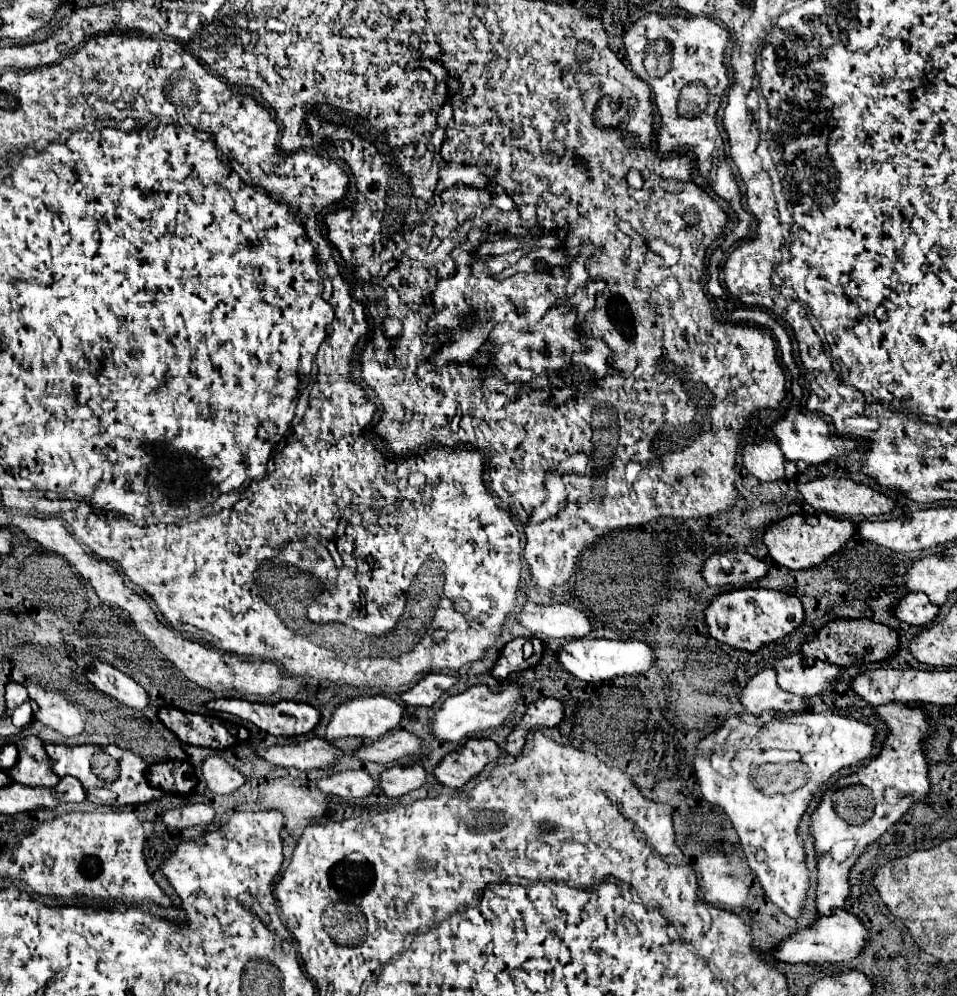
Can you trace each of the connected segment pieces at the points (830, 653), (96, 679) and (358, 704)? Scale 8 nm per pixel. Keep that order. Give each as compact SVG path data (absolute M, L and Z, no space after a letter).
M868 618L858 620L832 620L826 626L822 626L816 636L800 646L800 654L804 662L822 660L836 666L852 666L852 664L876 664L886 658L890 658L898 648L898 632L894 632L888 626L868 622Z
M94 660L84 674L96 690L116 698L120 704L126 704L134 710L144 710L144 706L148 706L148 694L144 688L114 666Z
M358 696L338 704L332 712L326 740L334 742L342 736L358 736L378 740L402 718L402 706L386 696Z

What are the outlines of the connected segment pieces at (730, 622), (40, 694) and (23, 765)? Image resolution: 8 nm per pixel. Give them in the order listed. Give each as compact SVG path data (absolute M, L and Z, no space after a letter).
M738 588L718 594L704 610L704 622L712 638L748 652L756 652L768 642L782 640L784 636L794 632L802 624L802 620L804 610L796 596L762 588Z
M26 686L28 696L38 704L34 720L54 728L62 736L78 736L82 732L82 716L78 708L68 702L60 692L42 690L38 686Z
M26 736L18 742L18 762L6 774L26 786L56 786L60 780L52 774L52 766L44 758L44 742L36 736Z

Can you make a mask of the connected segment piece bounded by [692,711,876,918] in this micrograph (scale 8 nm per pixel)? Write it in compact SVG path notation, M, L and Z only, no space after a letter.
M768 712L760 718L752 718L752 714L730 716L696 746L692 768L700 784L702 798L726 814L740 838L750 872L764 888L764 894L792 918L800 914L804 894L808 890L804 846L802 838L796 834L796 826L808 808L808 800L820 786L834 780L840 768L854 766L872 756L874 734L876 730L872 726L839 714Z

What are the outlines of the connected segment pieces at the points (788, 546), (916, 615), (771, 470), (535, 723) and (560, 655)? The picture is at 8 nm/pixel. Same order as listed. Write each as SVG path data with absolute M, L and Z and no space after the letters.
M824 512L812 514L812 516L792 514L766 528L764 544L770 552L770 556L774 558L774 562L778 562L780 566L786 566L790 570L806 570L808 566L816 566L816 564L824 562L824 558L828 554L834 554L836 550L840 550L840 546L844 546L844 542L854 532L856 532L856 524L852 524L848 520L832 518Z
M910 592L900 598L898 604L890 608L890 612L900 622L906 622L910 626L924 626L936 618L938 606L932 606L932 602L928 602L928 596L920 592Z
M760 438L758 442L748 442L742 446L742 464L744 468L762 482L790 480L796 476L798 468L794 462L788 462L780 448L774 442Z
M538 698L536 702L528 704L518 726L526 728L542 728L542 726L558 726L564 716L564 706L556 698Z
M572 638L566 640L560 650L556 652L556 662L576 678L584 682L602 682L612 680L616 676L624 674L642 674L646 672L654 662L654 648L650 644L628 640L628 642L614 642L614 640L592 640L592 638Z

